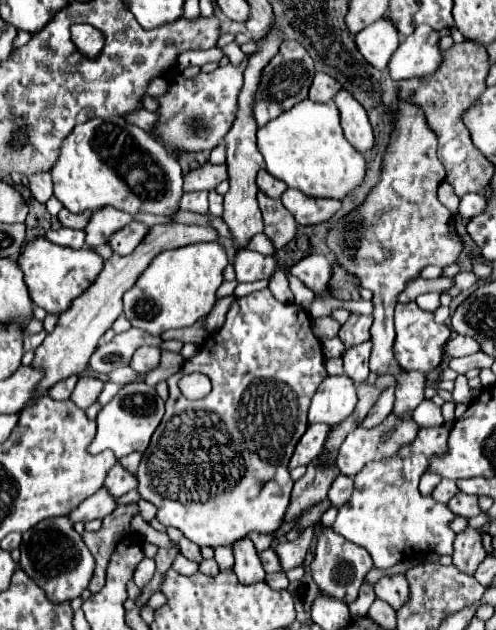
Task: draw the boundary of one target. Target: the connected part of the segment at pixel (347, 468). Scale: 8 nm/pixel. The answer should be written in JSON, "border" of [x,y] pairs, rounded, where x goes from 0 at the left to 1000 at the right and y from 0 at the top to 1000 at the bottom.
{"border":[[[788,656],[784,665],[776,665],[776,671],[736,684],[732,678],[720,678],[716,684],[708,684],[700,690],[700,697],[692,700],[692,706],[683,710],[683,719],[679,719],[679,741],[688,748],[688,754],[720,754],[720,748],[728,748],[728,741],[736,741],[736,735],[748,735],[752,729],[776,729],[784,722],[796,722],[813,706],[825,706],[833,703],[833,697],[841,694],[841,684],[845,684],[845,675],[837,671],[833,659],[829,656],[817,656],[817,659],[796,659]]]}

